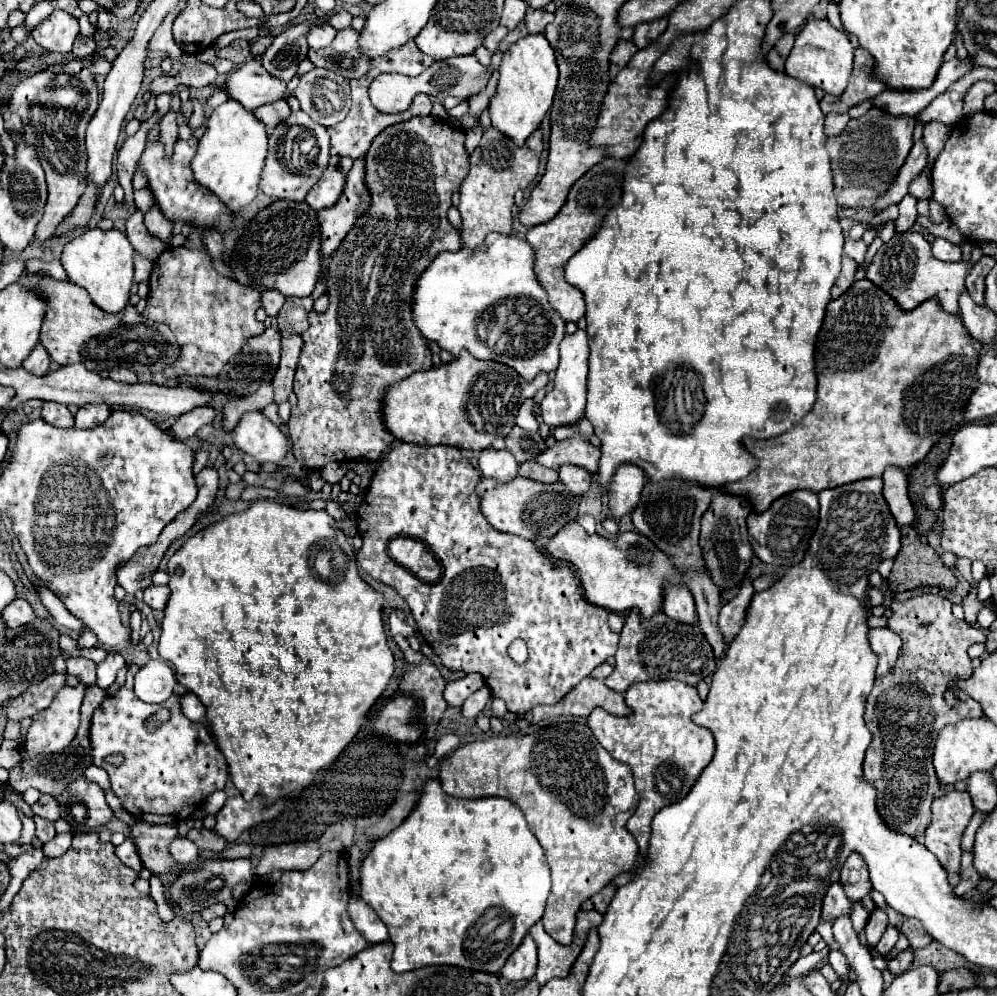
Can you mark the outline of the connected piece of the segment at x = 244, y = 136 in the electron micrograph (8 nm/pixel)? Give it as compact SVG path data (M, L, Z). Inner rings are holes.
M227 100L211 112L205 124L205 132L199 138L197 154L191 160L193 178L199 186L207 188L227 206L231 214L237 214L259 192L261 170L267 156L267 132L249 110L239 102Z

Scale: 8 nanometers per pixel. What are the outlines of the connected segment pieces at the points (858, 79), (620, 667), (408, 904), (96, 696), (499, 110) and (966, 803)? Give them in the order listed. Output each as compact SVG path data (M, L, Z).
M857 48L851 80L849 80L845 92L841 96L823 96L821 110L825 114L831 114L831 112L845 114L851 106L875 98L879 92L885 90L885 86L883 86L883 82L875 80L871 74L873 74L873 60L871 60L869 52L863 48Z
M633 610L623 626L615 660L615 670L607 678L607 688L615 692L625 692L635 682L667 678L677 678L681 682L697 686L699 680L711 676L717 668L713 648L703 636L701 628L697 624L679 624L665 616L665 612L659 612L651 620L645 620L637 610Z
M429 780L423 786L419 804L409 814L409 818L385 838L375 840L371 852L365 856L363 866L361 866L361 898L379 914L379 918L389 930L389 940L395 946L393 960L391 960L391 970L395 974L411 972L423 966L457 966L457 968L467 968L467 970L477 970L477 972L499 974L499 970L503 968L507 958L515 952L515 948L521 944L529 928L541 920L549 890L551 890L551 876L549 876L545 852L541 844L537 842L537 838L533 836L533 832L529 830L525 816L519 808L511 800L505 800L505 798L477 798L477 800L451 798L443 792L439 780Z
M91 686L85 690L85 698L83 698L83 704L81 704L81 726L79 726L79 732L75 736L75 740L69 744L69 748L65 748L63 752L59 754L51 754L51 756L35 756L35 760L21 760L15 768L9 770L9 780L7 784L17 790L17 792L23 792L27 788L35 788L39 790L41 794L51 794L51 796L57 796L61 794L69 782L73 782L75 778L81 778L83 776L83 770L87 766L91 766L91 758L89 758L89 722L91 722L91 716L97 708L97 704L107 696L107 692L103 692L99 686Z
M529 34L515 42L501 60L497 92L489 104L491 126L503 136L515 140L515 144L523 146L525 140L539 128L547 110L553 104L553 96L557 90L557 64L553 48L549 46L543 34Z
M951 790L945 796L939 796L933 800L931 814L933 814L933 820L931 820L929 828L925 830L925 846L929 848L929 852L933 852L937 856L941 866L947 870L949 884L955 886L959 882L959 862L961 862L961 854L963 854L961 836L963 836L963 830L969 824L971 816L975 814L975 808L973 808L973 802L967 792Z

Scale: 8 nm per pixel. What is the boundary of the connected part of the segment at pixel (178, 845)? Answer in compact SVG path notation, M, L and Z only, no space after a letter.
M175 838L171 844L169 844L169 854L173 856L173 860L181 866L189 864L189 862L195 862L197 856L199 856L199 848L187 840L187 838Z

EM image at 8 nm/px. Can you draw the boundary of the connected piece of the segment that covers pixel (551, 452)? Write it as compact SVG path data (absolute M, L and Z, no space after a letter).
M577 434L573 438L565 438L561 442L557 442L553 448L547 448L545 452L541 452L535 458L535 462L541 466L549 466L549 468L559 468L563 464L575 464L575 466L583 466L585 470L595 474L599 456L601 456L601 450L595 448L587 438Z

